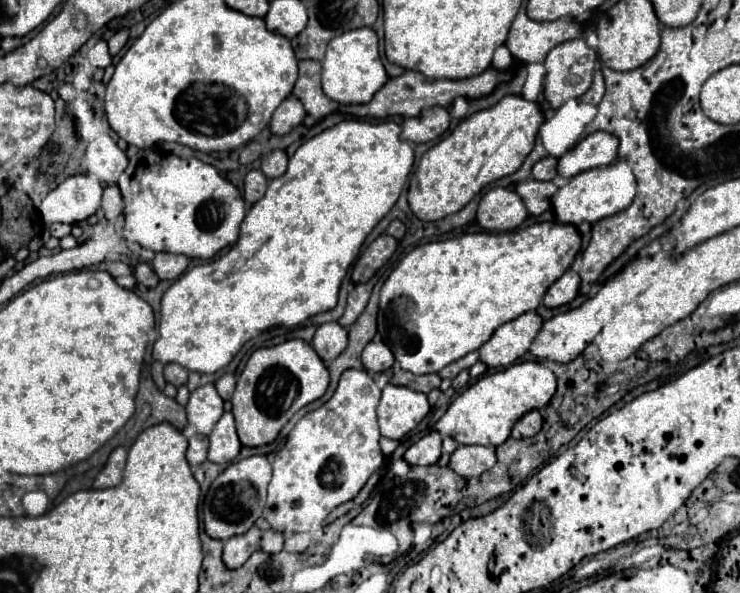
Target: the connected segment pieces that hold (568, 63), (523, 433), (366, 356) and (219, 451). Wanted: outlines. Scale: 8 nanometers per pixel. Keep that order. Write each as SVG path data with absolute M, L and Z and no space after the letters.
M571 39L564 43L559 43L553 47L545 59L545 91L543 97L545 101L557 109L561 107L567 99L577 99L581 97L589 87L595 71L595 61L597 61L597 51L585 43L585 39Z
M535 409L535 411L529 411L527 415L523 415L523 417L515 423L511 437L515 437L515 439L521 439L521 437L533 437L535 433L541 431L541 423L543 423L541 413L539 413L537 409Z
M371 341L363 349L363 365L371 373L387 371L387 369L391 369L393 363L395 363L395 357L393 357L391 349L385 343L381 343L381 341Z
M223 413L223 417L215 423L209 435L209 461L213 463L229 463L241 451L239 437L235 433L235 419L231 413Z

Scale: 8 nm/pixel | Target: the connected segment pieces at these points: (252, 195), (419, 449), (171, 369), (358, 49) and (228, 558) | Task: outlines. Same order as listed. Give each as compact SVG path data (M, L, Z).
M251 169L247 175L245 175L245 187L243 187L243 195L245 195L245 201L247 203L257 203L265 191L267 191L267 185L269 185L269 179L259 171L259 169Z
M437 431L427 433L417 443L405 451L405 461L409 465L433 465L441 457L441 435Z
M167 363L167 365L165 365L165 379L167 379L169 383L173 383L175 387L185 385L185 383L187 383L187 375L189 375L189 371L187 371L185 367L177 365L177 363Z
M357 27L331 39L327 47L327 55L321 61L321 65L323 65L321 83L325 95L343 105L369 103L373 95L379 91L379 87L383 87L383 83L389 79L379 59L377 33L371 27Z
M251 527L251 531L243 535L235 535L223 543L223 563L229 569L241 567L253 551L259 549L261 541L261 531L257 527Z

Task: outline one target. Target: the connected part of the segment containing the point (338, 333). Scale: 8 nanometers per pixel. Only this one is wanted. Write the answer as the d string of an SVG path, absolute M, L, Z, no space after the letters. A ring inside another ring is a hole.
M337 321L319 325L313 337L313 347L323 361L333 361L347 347L347 329Z

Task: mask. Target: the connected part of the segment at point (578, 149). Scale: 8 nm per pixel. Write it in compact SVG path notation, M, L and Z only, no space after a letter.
M595 131L559 157L557 171L561 177L573 177L585 169L609 165L617 157L617 147L619 139L615 135L607 131Z

